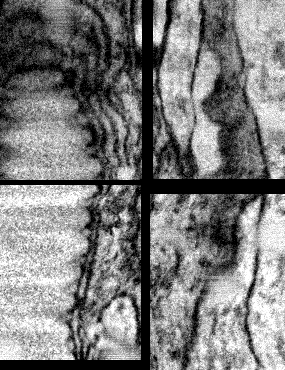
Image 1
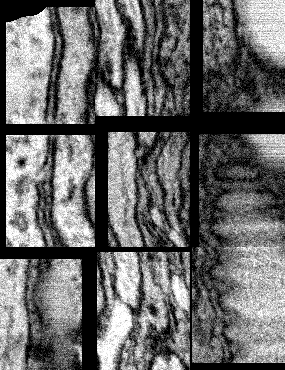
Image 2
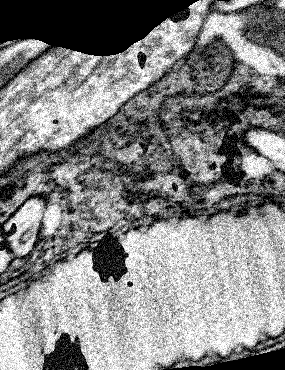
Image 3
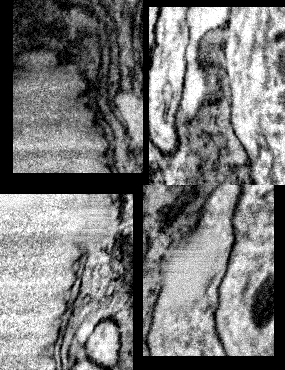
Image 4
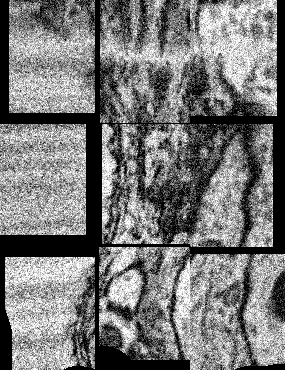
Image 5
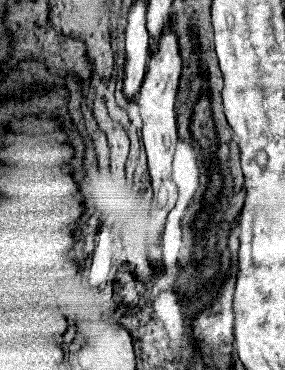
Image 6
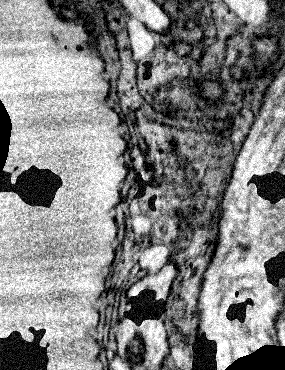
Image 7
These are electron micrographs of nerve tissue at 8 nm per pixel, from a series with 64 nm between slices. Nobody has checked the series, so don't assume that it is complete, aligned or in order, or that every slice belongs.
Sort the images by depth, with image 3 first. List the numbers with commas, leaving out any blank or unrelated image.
3, 7, 5, 4, 1, 6, 2

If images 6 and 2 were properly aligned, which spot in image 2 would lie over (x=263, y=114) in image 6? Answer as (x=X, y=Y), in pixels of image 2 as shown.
(x=12, y=153)

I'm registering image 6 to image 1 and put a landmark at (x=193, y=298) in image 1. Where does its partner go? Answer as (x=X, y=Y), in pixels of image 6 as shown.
(x=177, y=303)

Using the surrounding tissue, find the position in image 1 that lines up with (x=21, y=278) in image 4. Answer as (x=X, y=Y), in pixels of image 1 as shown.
(x=39, y=244)

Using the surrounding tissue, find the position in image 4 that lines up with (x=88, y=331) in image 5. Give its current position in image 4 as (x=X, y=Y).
(x=69, y=354)

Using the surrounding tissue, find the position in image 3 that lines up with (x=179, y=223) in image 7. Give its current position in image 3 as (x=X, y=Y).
(x=72, y=192)

